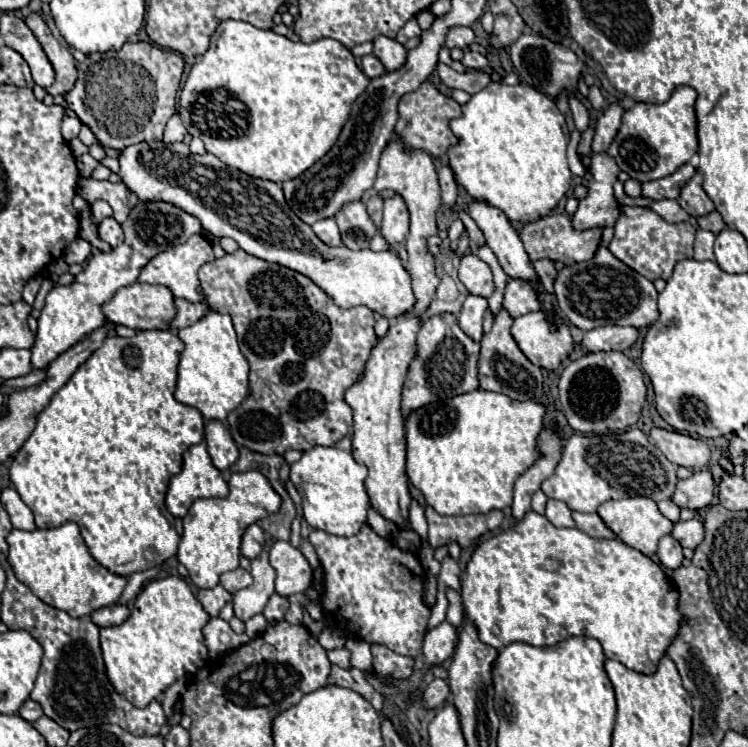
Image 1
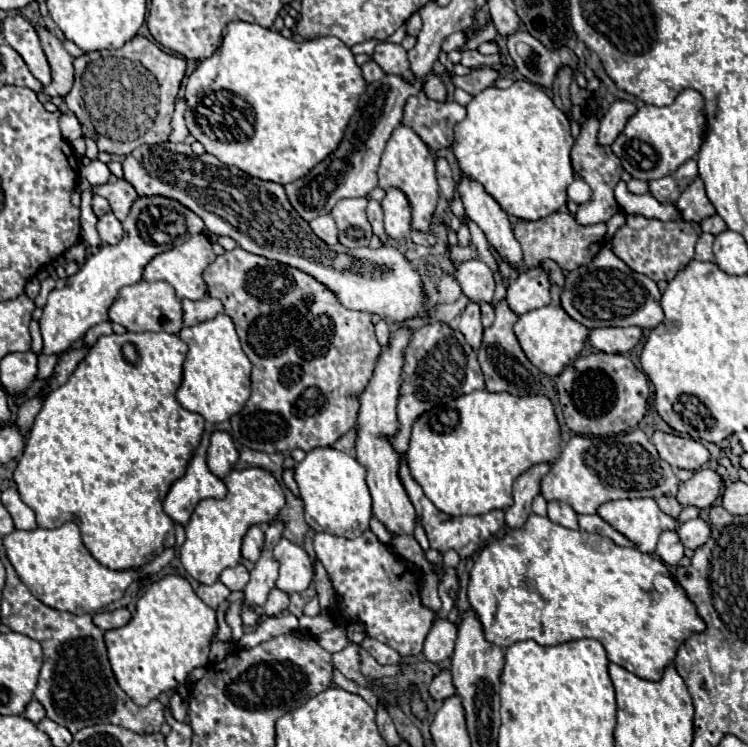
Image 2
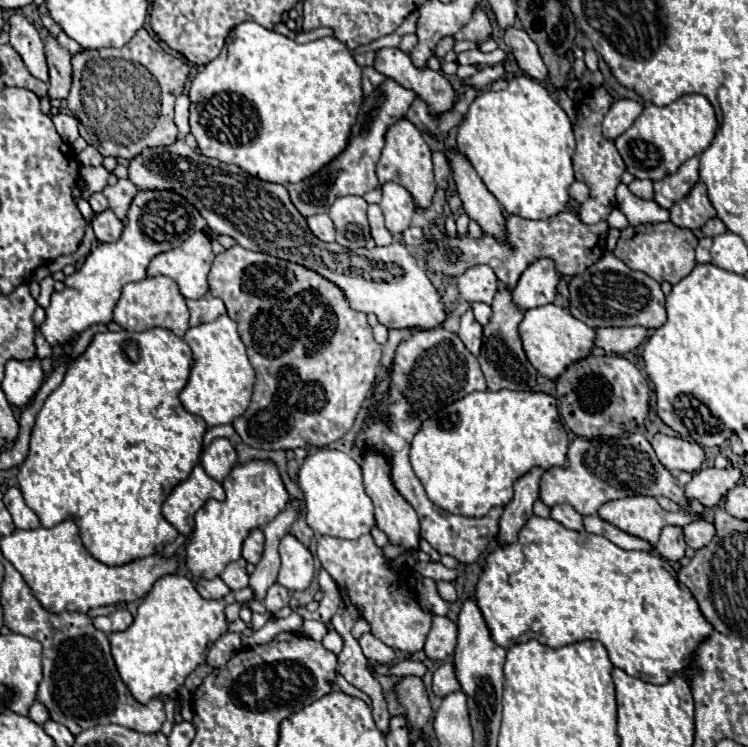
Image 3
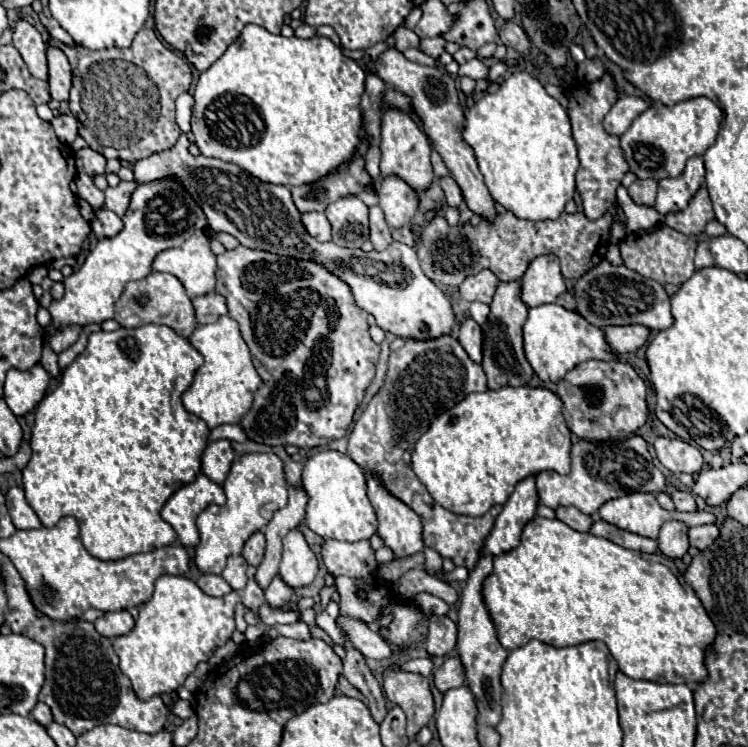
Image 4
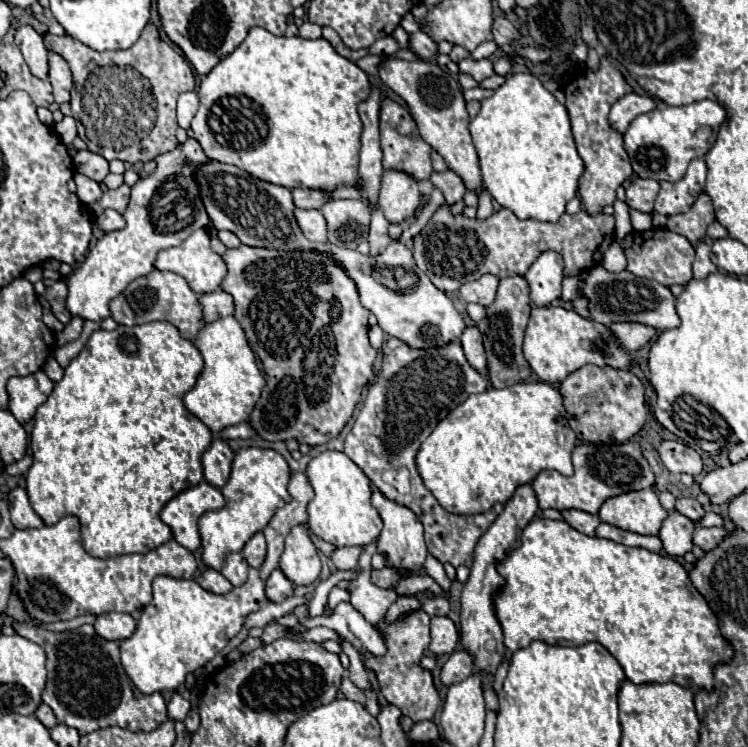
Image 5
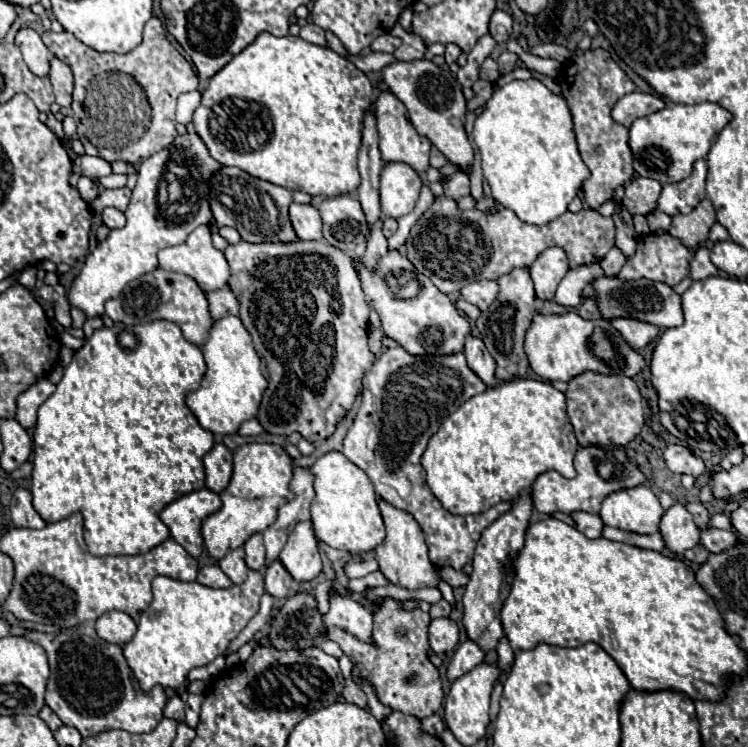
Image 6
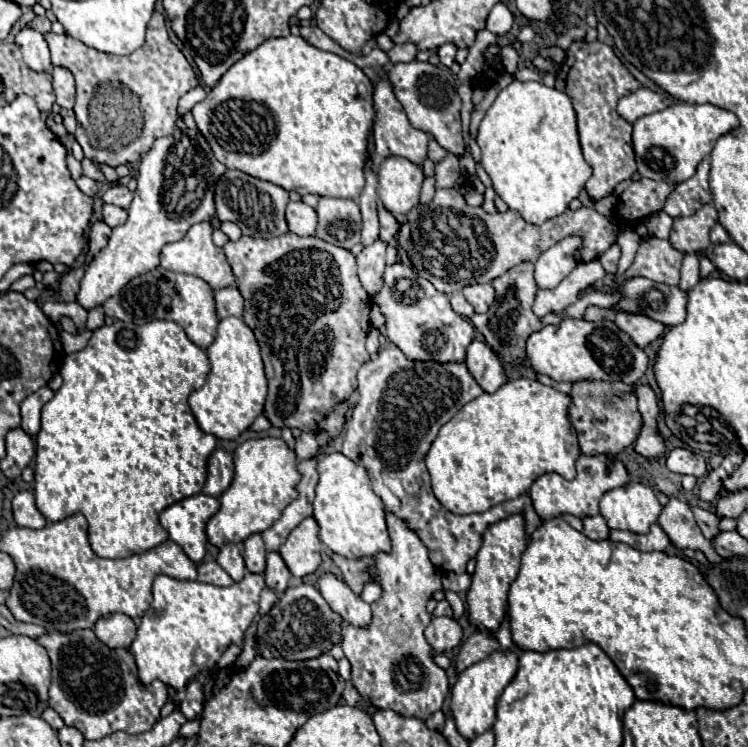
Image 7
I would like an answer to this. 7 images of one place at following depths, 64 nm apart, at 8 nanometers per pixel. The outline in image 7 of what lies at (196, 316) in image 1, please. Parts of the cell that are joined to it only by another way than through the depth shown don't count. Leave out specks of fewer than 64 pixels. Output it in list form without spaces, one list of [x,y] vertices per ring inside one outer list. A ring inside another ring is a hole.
[[[236,286],[216,290],[216,312],[218,318],[240,318],[244,314],[244,298],[240,298],[240,290],[236,290]]]

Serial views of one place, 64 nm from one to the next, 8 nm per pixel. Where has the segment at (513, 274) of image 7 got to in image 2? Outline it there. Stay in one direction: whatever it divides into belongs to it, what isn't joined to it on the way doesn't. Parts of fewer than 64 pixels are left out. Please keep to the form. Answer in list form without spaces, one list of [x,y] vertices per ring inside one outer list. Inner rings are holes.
[[[500,300],[496,306],[496,320],[490,328],[484,330],[484,340],[478,350],[478,362],[486,380],[488,392],[510,392],[516,396],[538,394],[540,390],[540,370],[530,364],[526,354],[520,348],[520,342],[514,334],[514,324],[518,322],[518,314],[510,310],[506,300]]]

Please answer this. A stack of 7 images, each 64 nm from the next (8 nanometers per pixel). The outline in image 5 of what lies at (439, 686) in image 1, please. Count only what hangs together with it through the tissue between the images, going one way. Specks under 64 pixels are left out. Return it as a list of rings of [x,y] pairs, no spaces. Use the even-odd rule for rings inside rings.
[[[460,648],[442,666],[442,674],[440,674],[442,684],[450,686],[450,684],[456,684],[456,682],[462,682],[464,678],[468,678],[472,674],[472,670],[474,670],[474,658],[472,658],[472,654]]]

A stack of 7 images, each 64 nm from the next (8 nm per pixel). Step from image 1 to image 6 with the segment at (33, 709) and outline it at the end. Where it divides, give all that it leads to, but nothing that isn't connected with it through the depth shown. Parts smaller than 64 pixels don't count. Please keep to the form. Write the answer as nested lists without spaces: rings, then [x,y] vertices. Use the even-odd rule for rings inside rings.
[[[44,706],[44,708],[42,708],[42,712],[40,712],[38,716],[40,716],[40,718],[42,718],[42,720],[48,724],[48,726],[50,726],[50,730],[58,730],[58,728],[62,726],[60,718],[58,718],[58,716],[56,716],[56,714],[54,714],[54,712],[48,708],[48,706]]]

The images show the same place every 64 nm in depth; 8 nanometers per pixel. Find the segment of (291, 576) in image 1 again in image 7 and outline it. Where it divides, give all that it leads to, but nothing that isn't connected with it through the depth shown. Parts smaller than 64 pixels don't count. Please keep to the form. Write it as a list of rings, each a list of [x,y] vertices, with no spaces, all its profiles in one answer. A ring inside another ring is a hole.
[[[310,516],[302,520],[280,546],[280,556],[284,558],[290,572],[298,578],[314,572],[322,562],[322,542],[318,538],[318,532],[320,526],[316,526],[316,520]]]

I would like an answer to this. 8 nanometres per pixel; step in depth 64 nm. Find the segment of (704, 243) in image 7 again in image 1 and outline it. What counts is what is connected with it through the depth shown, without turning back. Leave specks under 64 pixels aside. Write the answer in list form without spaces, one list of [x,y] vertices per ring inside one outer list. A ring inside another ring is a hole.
[[[696,172],[694,178],[682,188],[682,194],[680,194],[678,202],[692,218],[700,218],[704,214],[714,212],[714,204],[702,188],[702,174],[700,172]]]

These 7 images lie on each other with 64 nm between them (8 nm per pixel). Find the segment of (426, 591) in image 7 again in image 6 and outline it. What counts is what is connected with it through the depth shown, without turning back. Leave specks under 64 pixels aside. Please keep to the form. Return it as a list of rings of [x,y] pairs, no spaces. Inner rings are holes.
[[[380,500],[378,502],[384,524],[386,524],[386,540],[384,544],[380,544],[374,550],[374,558],[380,564],[380,572],[386,576],[386,580],[390,584],[408,588],[408,590],[418,590],[418,588],[436,588],[438,586],[438,572],[434,568],[434,564],[428,560],[428,548],[422,536],[420,526],[416,524],[416,520],[402,510],[396,510],[394,506],[390,506],[388,502]],[[386,596],[374,610],[374,630],[372,642],[362,642],[354,634],[340,628],[330,628],[326,638],[338,642],[342,652],[360,670],[360,678],[368,680],[374,688],[378,700],[402,714],[412,714],[416,718],[426,718],[440,710],[444,700],[442,680],[438,668],[428,660],[428,624],[430,614],[420,608],[406,610],[400,600]]]

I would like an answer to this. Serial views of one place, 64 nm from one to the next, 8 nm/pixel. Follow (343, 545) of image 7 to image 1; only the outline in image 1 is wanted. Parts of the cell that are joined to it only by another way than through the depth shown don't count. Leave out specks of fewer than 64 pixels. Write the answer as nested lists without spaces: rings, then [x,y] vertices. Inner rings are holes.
[[[314,446],[302,454],[298,462],[290,466],[290,480],[302,496],[304,520],[328,534],[354,536],[366,524],[370,498],[364,486],[368,468],[360,466],[348,452],[338,448]]]

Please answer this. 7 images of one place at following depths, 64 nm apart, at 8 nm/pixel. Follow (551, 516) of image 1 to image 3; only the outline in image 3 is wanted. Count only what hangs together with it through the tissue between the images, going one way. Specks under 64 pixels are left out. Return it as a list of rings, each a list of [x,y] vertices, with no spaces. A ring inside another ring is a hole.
[[[558,504],[558,506],[552,506],[550,512],[552,512],[552,518],[558,520],[560,524],[564,524],[566,528],[578,530],[578,532],[584,530],[582,514],[578,514],[576,510],[572,510],[572,506],[568,506],[568,504]]]

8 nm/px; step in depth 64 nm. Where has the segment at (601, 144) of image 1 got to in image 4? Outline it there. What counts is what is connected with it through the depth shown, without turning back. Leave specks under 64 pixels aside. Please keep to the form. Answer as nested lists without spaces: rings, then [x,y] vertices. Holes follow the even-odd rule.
[[[622,96],[616,100],[616,104],[612,106],[612,110],[606,114],[604,118],[604,128],[608,134],[620,136],[624,134],[624,130],[628,130],[628,126],[632,124],[632,120],[642,114],[644,110],[648,110],[650,102],[638,96]]]

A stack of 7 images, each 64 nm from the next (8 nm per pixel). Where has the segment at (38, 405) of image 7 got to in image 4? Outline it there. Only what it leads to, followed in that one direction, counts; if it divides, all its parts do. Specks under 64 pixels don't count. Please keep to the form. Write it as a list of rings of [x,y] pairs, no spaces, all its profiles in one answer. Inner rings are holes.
[[[36,364],[28,372],[10,370],[6,374],[4,400],[8,408],[14,412],[14,416],[26,416],[42,402],[48,386],[50,386],[50,376],[40,364]]]

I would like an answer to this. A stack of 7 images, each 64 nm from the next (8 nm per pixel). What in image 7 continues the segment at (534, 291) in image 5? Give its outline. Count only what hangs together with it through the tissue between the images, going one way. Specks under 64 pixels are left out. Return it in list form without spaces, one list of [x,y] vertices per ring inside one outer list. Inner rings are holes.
[[[568,236],[560,242],[556,242],[552,248],[548,248],[538,260],[534,278],[538,288],[556,288],[578,264],[578,252],[582,246],[580,236]]]

